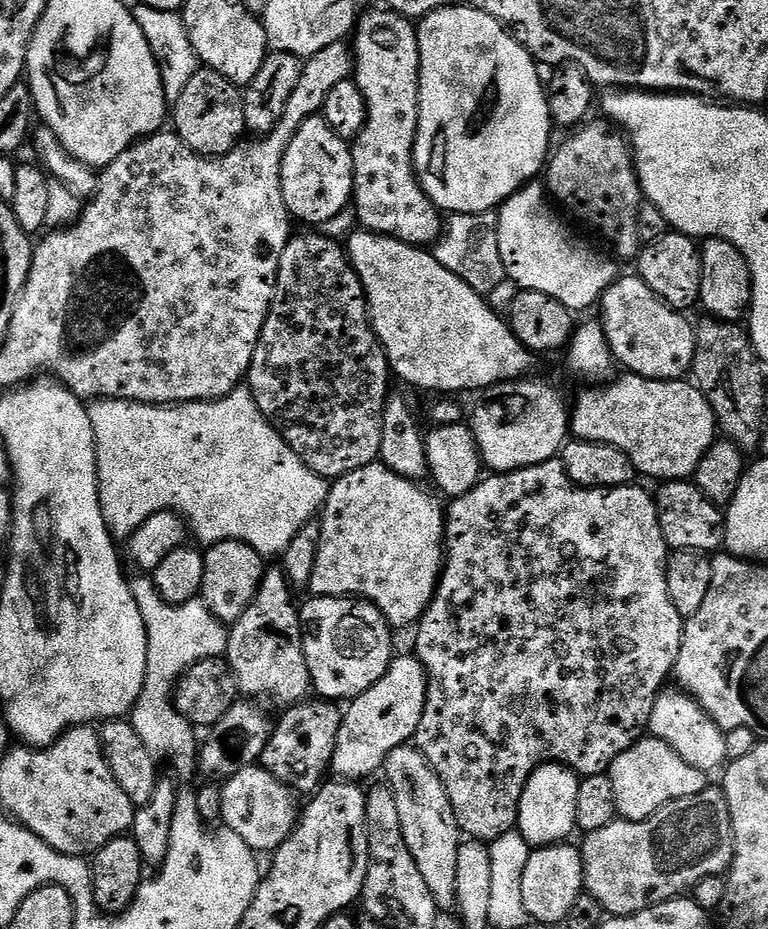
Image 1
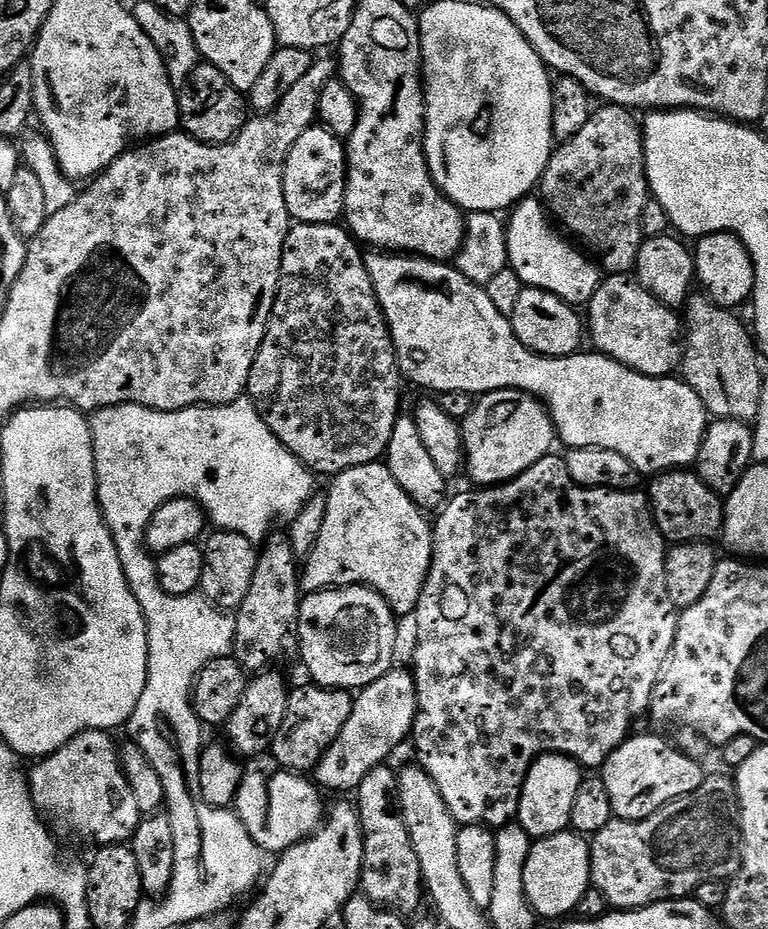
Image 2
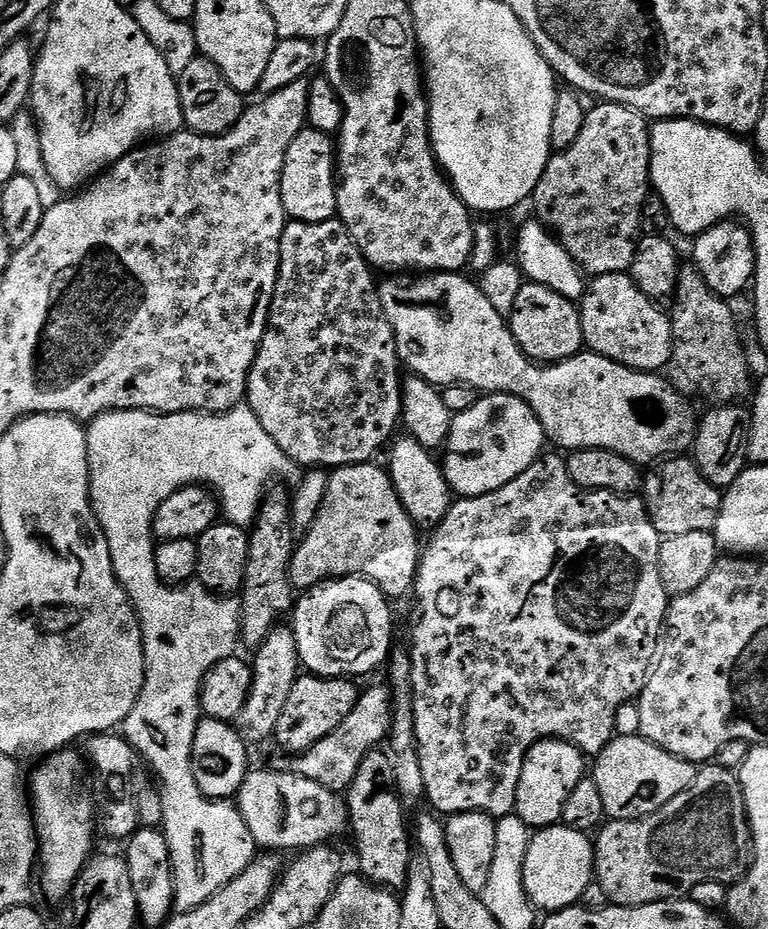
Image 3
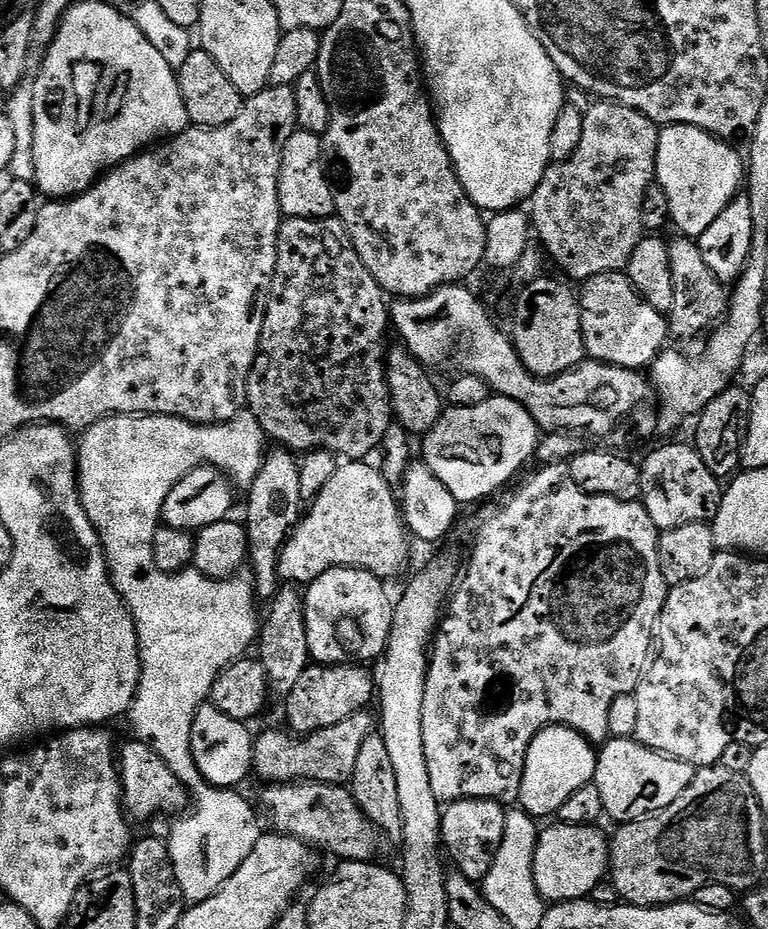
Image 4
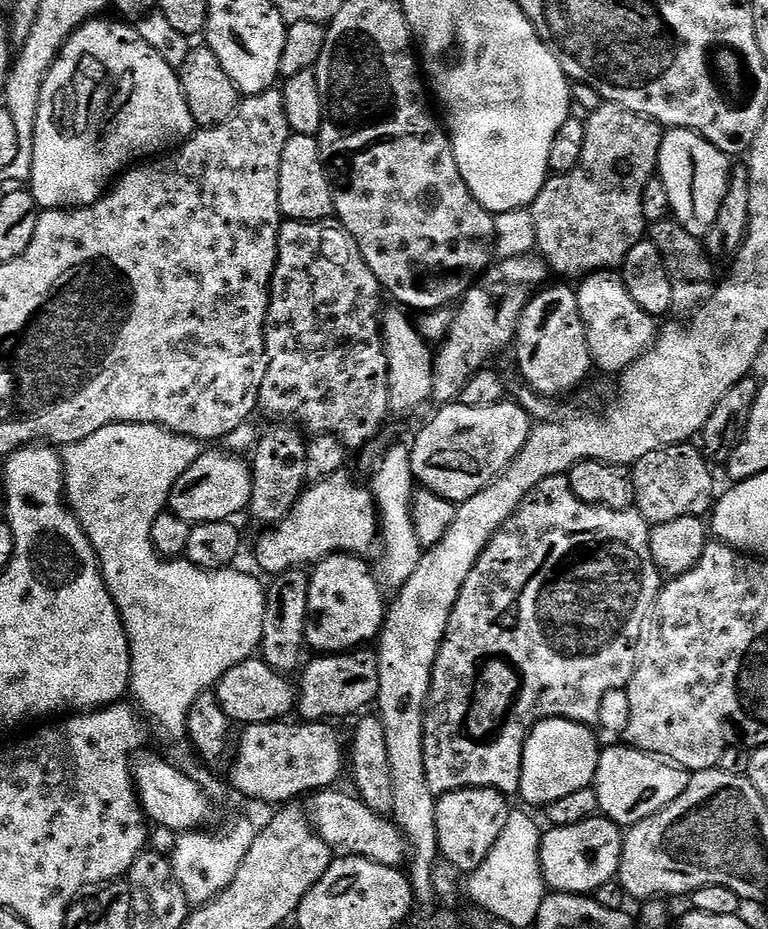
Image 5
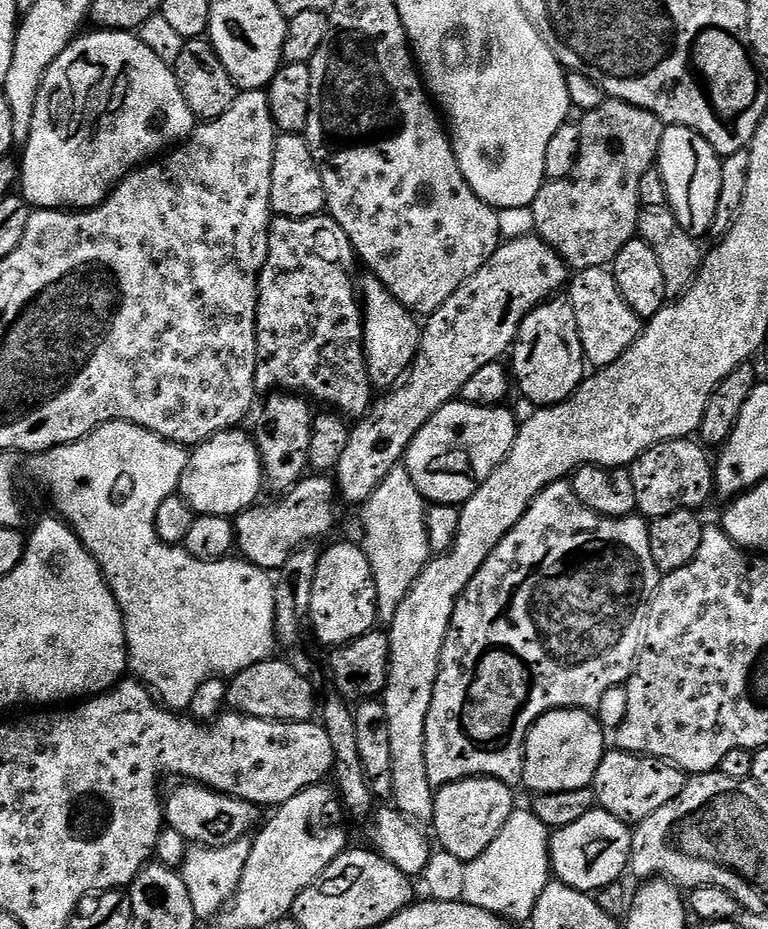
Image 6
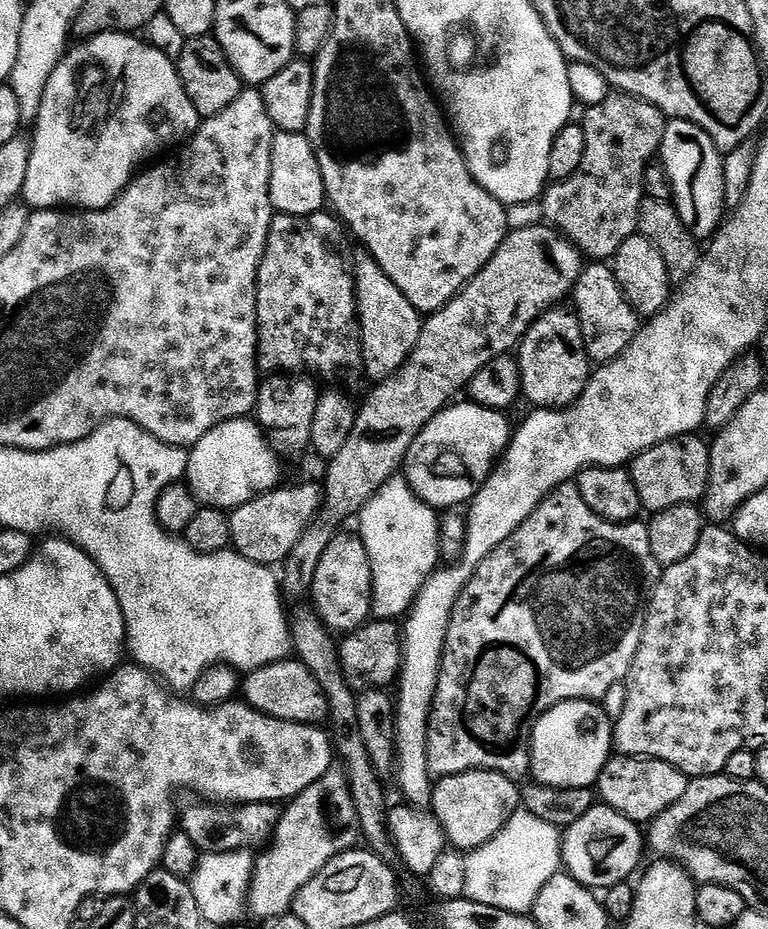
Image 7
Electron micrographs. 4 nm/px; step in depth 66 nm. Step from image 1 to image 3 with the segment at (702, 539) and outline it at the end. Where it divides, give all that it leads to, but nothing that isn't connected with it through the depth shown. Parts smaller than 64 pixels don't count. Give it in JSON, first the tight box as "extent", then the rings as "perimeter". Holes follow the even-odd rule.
{"extent":[642,458,722,538],"perimeter":[[[669,458],[649,472],[652,473],[649,476],[647,473],[642,480],[642,499],[648,509],[650,522],[661,538],[674,534],[691,534],[694,530],[712,532],[715,529],[722,492],[706,482],[695,459]]]}

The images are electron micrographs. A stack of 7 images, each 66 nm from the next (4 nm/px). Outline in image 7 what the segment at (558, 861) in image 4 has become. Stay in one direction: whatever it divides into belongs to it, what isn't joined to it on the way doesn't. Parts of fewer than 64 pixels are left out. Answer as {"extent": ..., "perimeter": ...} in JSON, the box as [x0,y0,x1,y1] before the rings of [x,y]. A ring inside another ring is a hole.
{"extent":[562,803,646,890],"perimeter":[[[597,803],[574,826],[566,829],[562,836],[562,864],[567,875],[589,890],[607,890],[616,884],[623,884],[628,875],[639,869],[640,855],[646,852],[646,840],[641,825],[618,814],[607,804]]]}

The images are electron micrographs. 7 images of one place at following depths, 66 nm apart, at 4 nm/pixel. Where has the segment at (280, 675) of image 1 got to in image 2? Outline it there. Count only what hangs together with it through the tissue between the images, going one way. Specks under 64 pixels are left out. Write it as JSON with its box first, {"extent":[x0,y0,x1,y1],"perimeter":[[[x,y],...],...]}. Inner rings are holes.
{"extent":[232,530,301,673],"perimeter":[[[280,530],[273,531],[259,549],[250,590],[247,591],[246,598],[242,598],[242,606],[234,612],[236,633],[232,650],[245,673],[265,671],[269,666],[275,665],[272,664],[275,660],[297,651],[296,627],[301,599],[298,557],[294,554],[287,535]]]}

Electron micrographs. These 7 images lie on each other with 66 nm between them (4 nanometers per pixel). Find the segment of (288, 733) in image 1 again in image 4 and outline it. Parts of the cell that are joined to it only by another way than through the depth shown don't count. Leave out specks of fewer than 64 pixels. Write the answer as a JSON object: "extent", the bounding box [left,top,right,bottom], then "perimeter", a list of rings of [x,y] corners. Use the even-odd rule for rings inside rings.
{"extent":[284,663,377,736],"perimeter":[[[313,663],[306,670],[302,670],[302,675],[298,678],[298,683],[294,685],[294,690],[286,698],[288,704],[284,712],[288,715],[287,727],[293,733],[301,736],[309,736],[312,732],[326,730],[326,726],[338,726],[338,722],[346,722],[354,714],[365,711],[369,707],[368,703],[373,703],[377,695],[376,682],[371,671],[367,672],[367,667],[360,664],[317,664]]]}

